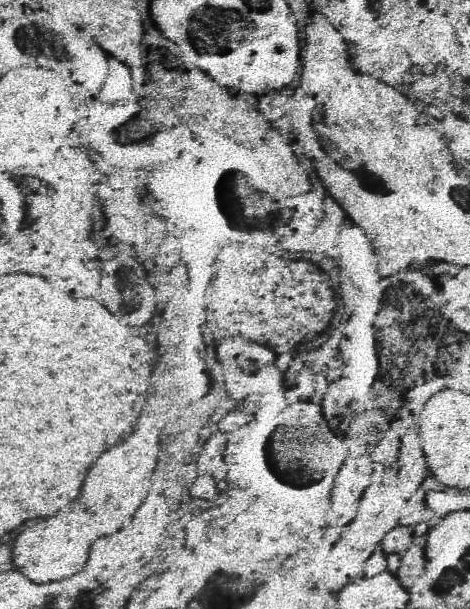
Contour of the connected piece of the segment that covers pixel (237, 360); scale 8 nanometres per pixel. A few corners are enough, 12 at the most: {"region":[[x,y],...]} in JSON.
{"region":[[218,342],[226,388],[236,402],[254,394],[286,408],[284,374],[270,346]]}

